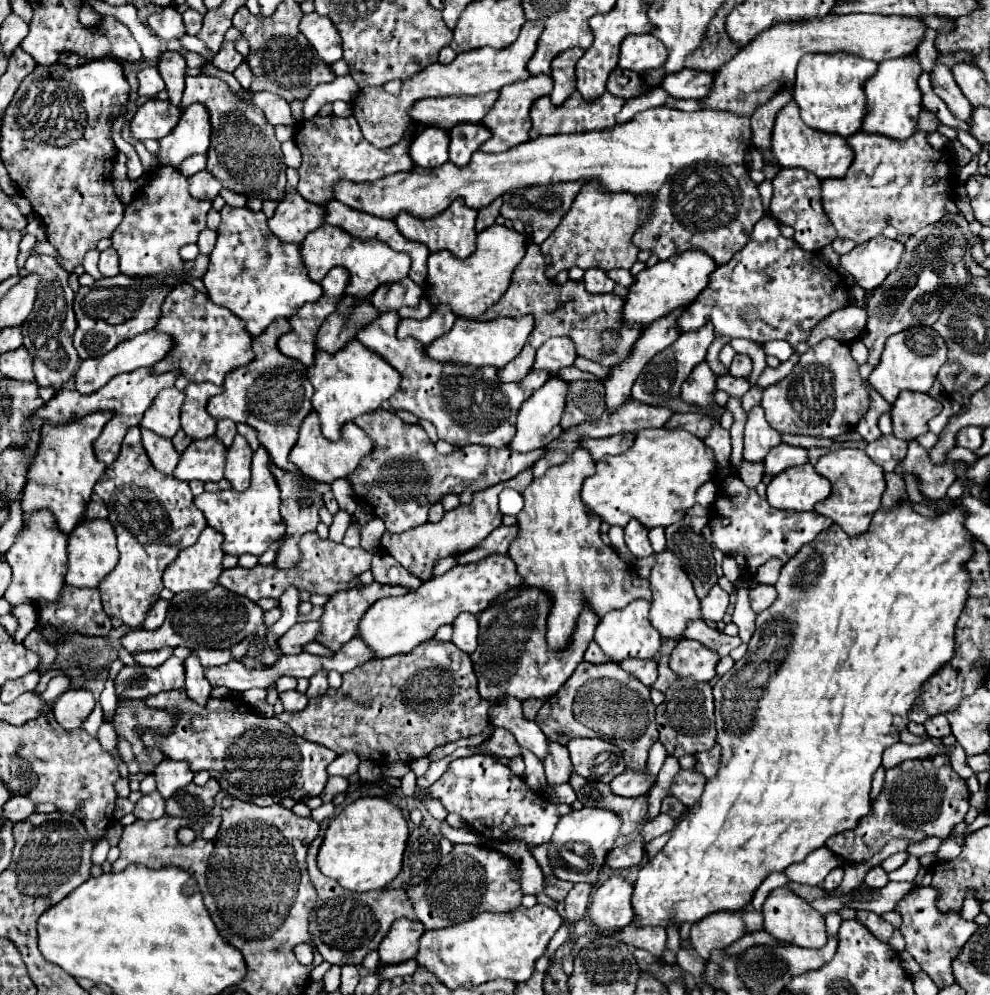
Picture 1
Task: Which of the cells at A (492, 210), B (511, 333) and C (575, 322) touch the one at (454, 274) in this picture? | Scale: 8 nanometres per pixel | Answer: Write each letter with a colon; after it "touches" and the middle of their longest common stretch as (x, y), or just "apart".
A: touches (486, 228)
B: touches (467, 319)
C: touches (510, 280)

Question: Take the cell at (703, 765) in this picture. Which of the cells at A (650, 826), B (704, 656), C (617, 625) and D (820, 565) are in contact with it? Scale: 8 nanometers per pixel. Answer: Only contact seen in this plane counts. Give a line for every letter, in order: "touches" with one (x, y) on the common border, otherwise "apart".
A: apart
B: apart
C: apart
D: touches (719, 760)

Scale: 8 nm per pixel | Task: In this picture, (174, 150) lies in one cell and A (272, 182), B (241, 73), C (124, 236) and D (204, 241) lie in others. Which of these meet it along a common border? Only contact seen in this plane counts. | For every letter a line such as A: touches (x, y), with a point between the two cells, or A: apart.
A: touches (208, 121)
B: apart
C: touches (169, 166)
D: apart

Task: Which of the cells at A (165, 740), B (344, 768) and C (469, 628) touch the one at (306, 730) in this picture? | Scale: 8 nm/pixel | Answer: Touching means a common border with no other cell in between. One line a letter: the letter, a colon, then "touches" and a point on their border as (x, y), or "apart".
A: touches (305, 737)
B: touches (353, 752)
C: touches (460, 648)

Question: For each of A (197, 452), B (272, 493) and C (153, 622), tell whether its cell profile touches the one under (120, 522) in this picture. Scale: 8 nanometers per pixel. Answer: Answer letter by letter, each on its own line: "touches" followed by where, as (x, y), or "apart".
A: touches (180, 479)
B: touches (200, 511)
C: touches (148, 612)

